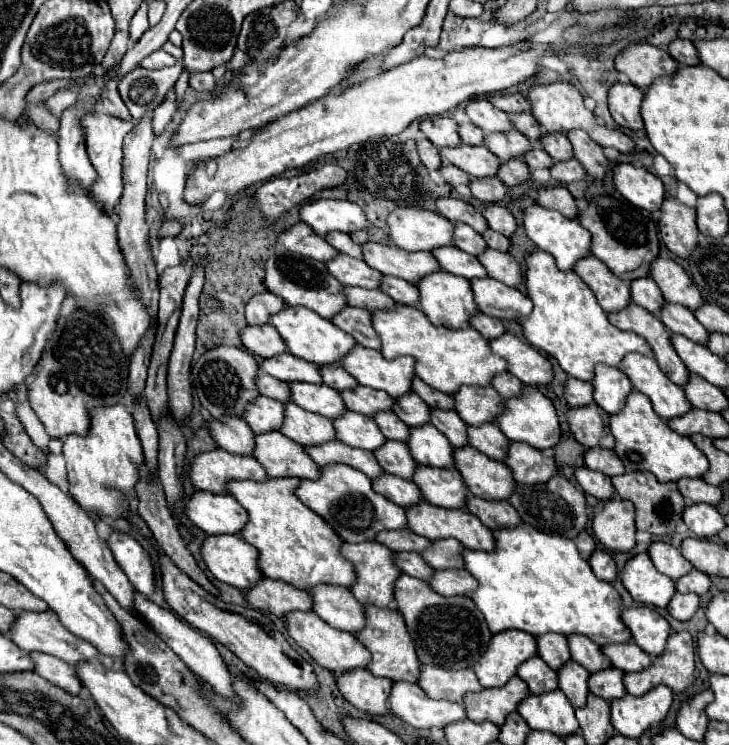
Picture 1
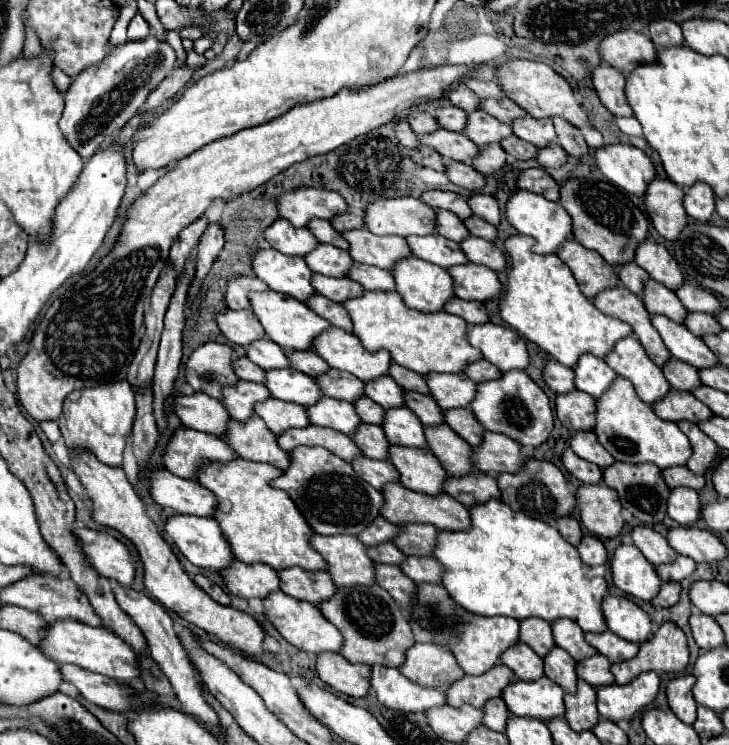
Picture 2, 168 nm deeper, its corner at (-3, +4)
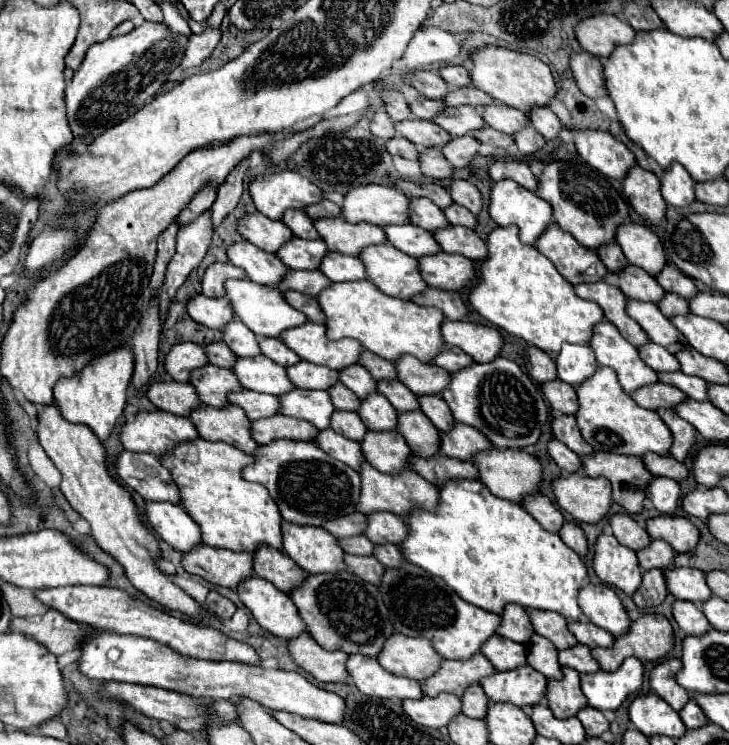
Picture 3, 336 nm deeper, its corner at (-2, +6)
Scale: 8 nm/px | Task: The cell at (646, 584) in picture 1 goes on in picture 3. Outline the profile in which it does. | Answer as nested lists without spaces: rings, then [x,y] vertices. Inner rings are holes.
[[[598,535],[592,567],[606,585],[612,585],[628,595],[632,595],[640,587],[642,571],[638,567],[634,551],[620,545],[614,535]]]

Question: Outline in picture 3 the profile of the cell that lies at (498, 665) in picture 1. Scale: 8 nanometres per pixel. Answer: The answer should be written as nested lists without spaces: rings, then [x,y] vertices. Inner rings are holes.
[[[406,561],[398,569],[386,567],[378,589],[390,609],[394,629],[402,635],[426,637],[444,659],[470,659],[500,625],[498,615],[462,601],[442,579]]]

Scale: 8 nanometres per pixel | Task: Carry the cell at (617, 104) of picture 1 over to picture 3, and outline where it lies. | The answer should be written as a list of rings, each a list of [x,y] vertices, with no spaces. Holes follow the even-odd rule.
[[[578,51],[570,55],[570,69],[574,73],[574,81],[578,89],[588,95],[590,99],[596,97],[606,97],[606,87],[604,87],[604,69],[602,61],[586,51]]]

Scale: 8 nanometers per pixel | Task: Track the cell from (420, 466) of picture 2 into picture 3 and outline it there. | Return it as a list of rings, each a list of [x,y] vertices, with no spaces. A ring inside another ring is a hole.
[[[366,431],[360,441],[364,459],[382,473],[400,473],[408,467],[410,449],[396,431]]]

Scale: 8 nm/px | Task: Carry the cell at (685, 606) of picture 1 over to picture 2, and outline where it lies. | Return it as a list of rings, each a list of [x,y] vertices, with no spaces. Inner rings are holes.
[[[663,583],[659,595],[651,603],[655,607],[673,607],[673,605],[679,603],[679,595],[681,595],[681,585],[679,583]]]

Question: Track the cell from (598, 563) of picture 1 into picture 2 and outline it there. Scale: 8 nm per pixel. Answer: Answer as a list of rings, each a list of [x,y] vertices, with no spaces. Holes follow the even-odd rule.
[[[585,535],[577,549],[579,549],[579,555],[581,555],[583,563],[587,563],[591,567],[599,567],[599,565],[607,563],[607,551],[605,551],[603,543],[597,537]]]

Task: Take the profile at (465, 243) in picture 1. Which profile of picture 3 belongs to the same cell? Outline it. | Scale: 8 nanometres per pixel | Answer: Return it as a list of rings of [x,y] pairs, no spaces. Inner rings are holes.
[[[420,197],[410,199],[410,223],[426,231],[436,231],[448,225],[442,209],[436,207],[430,199],[420,199]]]

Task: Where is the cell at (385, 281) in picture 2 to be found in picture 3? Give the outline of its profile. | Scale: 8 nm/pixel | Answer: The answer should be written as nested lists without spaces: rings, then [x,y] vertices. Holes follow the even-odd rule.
[[[326,253],[318,267],[330,281],[360,281],[366,279],[366,271],[358,257],[342,253]]]

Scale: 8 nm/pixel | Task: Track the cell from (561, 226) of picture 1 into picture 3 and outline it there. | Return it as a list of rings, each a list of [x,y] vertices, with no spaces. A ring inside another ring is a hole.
[[[496,181],[490,189],[488,215],[498,225],[516,225],[520,239],[532,245],[552,221],[552,207],[514,181]]]

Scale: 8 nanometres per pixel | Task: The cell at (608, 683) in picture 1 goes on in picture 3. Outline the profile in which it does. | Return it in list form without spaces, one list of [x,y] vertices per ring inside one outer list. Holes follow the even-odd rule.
[[[578,643],[570,649],[558,651],[558,661],[560,661],[560,665],[576,669],[578,673],[594,673],[600,669],[598,663],[594,661],[594,657],[590,655],[590,649],[582,643]]]

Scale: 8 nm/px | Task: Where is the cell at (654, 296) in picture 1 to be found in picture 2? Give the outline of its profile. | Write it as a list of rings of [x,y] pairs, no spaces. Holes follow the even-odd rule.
[[[627,263],[627,265],[621,265],[621,271],[619,271],[619,279],[621,283],[635,295],[643,295],[643,287],[645,283],[649,281],[649,275],[637,265],[637,263]]]

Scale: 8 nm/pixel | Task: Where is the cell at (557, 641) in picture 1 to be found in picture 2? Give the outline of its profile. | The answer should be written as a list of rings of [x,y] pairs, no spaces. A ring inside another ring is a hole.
[[[535,617],[521,621],[519,639],[541,657],[547,655],[547,651],[551,651],[551,647],[555,647],[555,639],[551,635],[551,625],[543,623],[543,619],[535,619]]]

